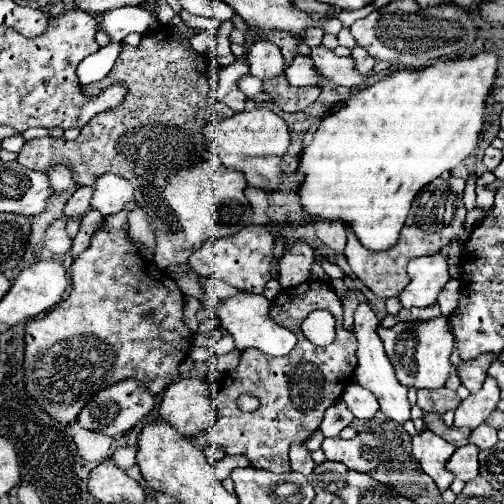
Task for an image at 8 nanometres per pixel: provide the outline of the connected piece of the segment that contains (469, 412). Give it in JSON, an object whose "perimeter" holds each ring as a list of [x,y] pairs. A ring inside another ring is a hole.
{"perimeter":[[[488,376],[484,380],[484,386],[478,392],[470,394],[466,400],[462,400],[462,404],[454,410],[454,426],[456,428],[466,426],[474,430],[490,416],[490,412],[498,404],[498,398],[500,398],[498,382],[492,376]]]}

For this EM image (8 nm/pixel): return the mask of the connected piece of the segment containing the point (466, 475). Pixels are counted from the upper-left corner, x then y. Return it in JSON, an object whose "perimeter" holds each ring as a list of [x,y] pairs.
{"perimeter":[[[466,444],[458,448],[448,460],[446,468],[460,480],[468,482],[478,476],[478,448],[474,444]]]}

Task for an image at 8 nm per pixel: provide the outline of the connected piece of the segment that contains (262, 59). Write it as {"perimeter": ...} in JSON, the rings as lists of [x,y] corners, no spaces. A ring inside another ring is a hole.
{"perimeter":[[[258,40],[258,42],[252,42],[248,46],[248,52],[244,56],[248,68],[250,68],[250,74],[260,78],[260,80],[266,80],[266,78],[276,78],[278,74],[284,72],[284,58],[282,58],[282,52],[276,44],[268,42],[268,40]]]}

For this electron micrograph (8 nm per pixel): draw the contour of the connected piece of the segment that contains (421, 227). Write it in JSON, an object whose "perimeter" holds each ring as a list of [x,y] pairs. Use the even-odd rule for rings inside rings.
{"perimeter":[[[438,178],[434,182],[430,182],[426,188],[422,188],[422,192],[414,198],[410,214],[406,218],[406,224],[402,228],[402,236],[398,240],[398,244],[386,252],[372,252],[368,248],[364,248],[358,238],[354,236],[354,232],[348,232],[348,244],[346,244],[346,260],[352,268],[352,272],[378,296],[378,298],[392,298],[398,296],[410,282],[408,272],[406,272],[406,264],[412,258],[418,256],[428,256],[430,252],[440,252],[444,250],[454,238],[458,238],[464,232],[464,216],[466,216],[466,208],[464,208],[464,200],[462,200],[462,192],[464,192],[464,180],[462,178]]]}

